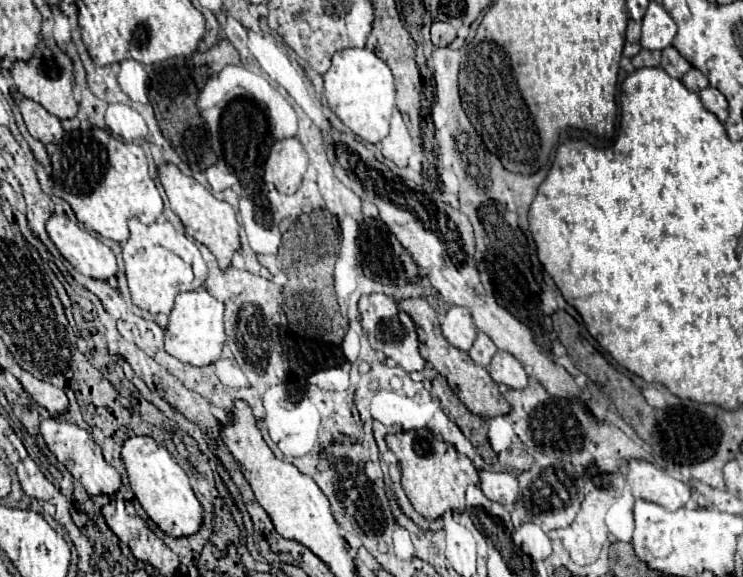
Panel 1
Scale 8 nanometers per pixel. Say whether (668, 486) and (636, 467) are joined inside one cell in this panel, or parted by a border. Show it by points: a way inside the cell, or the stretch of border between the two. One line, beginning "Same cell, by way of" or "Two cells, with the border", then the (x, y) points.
Same cell, by way of (646, 478)

